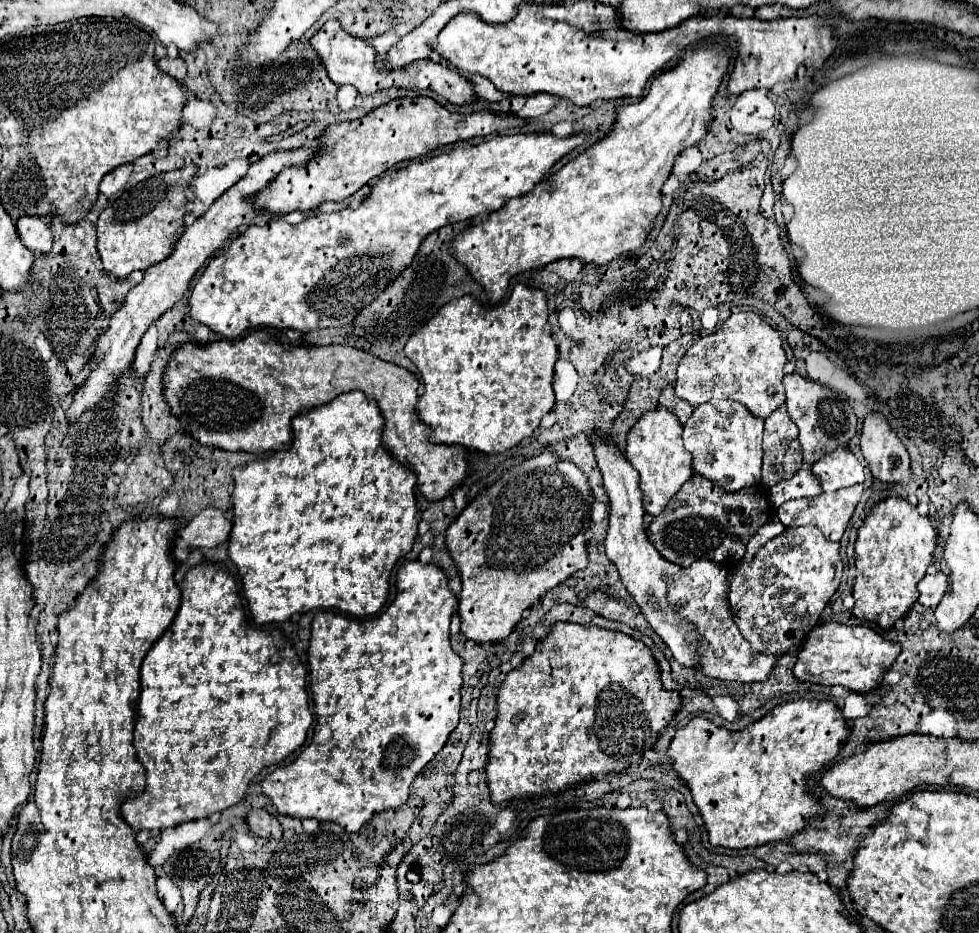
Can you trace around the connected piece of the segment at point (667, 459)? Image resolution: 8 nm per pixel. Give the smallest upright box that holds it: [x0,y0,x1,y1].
[626,408,692,516]

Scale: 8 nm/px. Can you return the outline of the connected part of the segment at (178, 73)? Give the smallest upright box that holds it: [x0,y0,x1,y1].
[158,56,186,82]

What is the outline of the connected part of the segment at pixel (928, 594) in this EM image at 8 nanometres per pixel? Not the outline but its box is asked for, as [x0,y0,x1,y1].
[918,570,948,608]

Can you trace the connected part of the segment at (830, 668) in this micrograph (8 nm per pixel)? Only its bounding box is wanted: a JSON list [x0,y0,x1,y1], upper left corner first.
[794,622,900,694]

